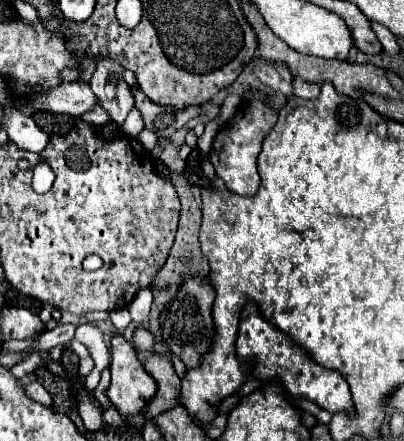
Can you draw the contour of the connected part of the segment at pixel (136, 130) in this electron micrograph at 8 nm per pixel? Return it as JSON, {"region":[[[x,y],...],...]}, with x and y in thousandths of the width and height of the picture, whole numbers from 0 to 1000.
{"region":[[[329,243],[329,247],[319,252],[319,261],[314,261],[309,279],[300,283],[300,293],[304,293],[314,306],[324,306],[324,311],[339,311],[339,306],[354,297],[354,265],[349,265],[349,256],[344,256],[339,243]]]}

